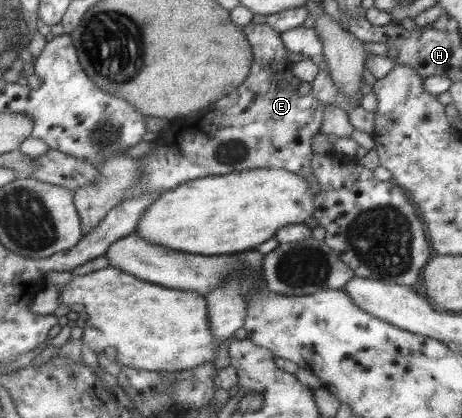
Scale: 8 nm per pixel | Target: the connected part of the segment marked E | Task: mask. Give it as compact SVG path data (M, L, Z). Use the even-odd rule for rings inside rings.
M250 22L241 30L253 55L244 79L210 105L195 109L185 115L186 119L172 121L172 127L162 129L159 138L151 141L152 149L139 159L139 183L125 189L122 200L159 189L174 189L196 178L260 168L295 173L307 181L314 196L320 191L320 184L311 168L311 141L319 133L325 104L318 101L309 87L291 72L279 31L266 22ZM196 133L202 133L208 139L176 138Z

